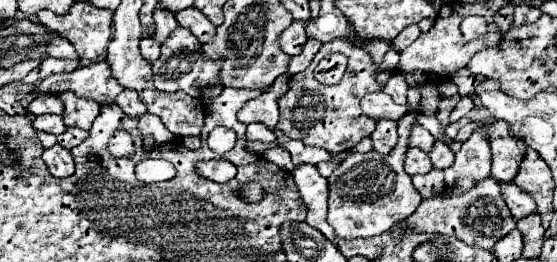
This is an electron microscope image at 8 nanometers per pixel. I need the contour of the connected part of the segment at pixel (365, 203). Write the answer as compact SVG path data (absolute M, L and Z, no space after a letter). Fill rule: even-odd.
M421 104L413 106L411 112L405 114L397 122L397 126L399 126L399 140L397 140L395 148L391 150L391 154L375 154L375 152L355 154L355 152L351 152L347 156L347 160L331 174L331 178L329 178L329 214L327 214L327 220L335 228L335 234L339 238L343 238L343 240L355 240L355 238L379 236L379 234L387 232L395 222L411 216L417 210L417 206L421 204L421 196L413 188L411 176L405 174L405 170L403 170L405 152L409 148L407 142L409 142L409 136L411 136L411 126L417 124L417 114L421 114Z

